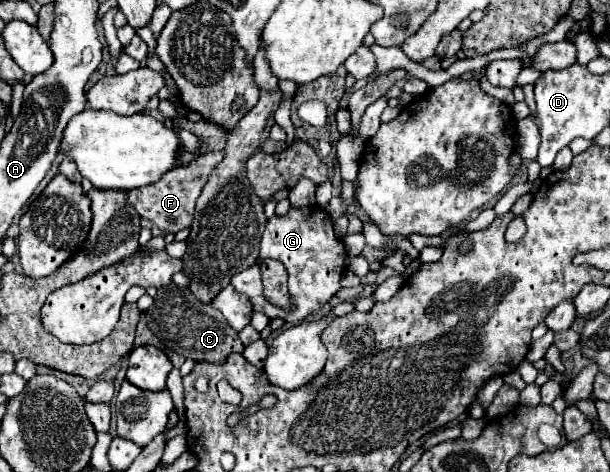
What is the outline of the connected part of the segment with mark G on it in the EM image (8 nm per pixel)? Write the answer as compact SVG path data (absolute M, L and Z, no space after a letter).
M307 206L307 208L291 208L287 216L271 216L265 228L265 234L261 238L261 258L275 258L281 260L289 272L289 294L291 302L295 304L295 310L283 310L279 306L273 306L265 300L263 296L263 286L261 286L261 270L259 266L251 266L231 278L231 284L235 290L241 294L247 294L255 306L255 312L263 312L269 318L281 318L289 324L299 322L315 312L319 312L341 288L339 280L345 270L345 260L347 260L347 250L335 238L333 232L333 222L325 214L323 208L317 206Z

